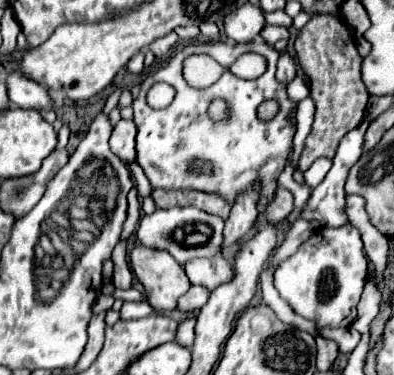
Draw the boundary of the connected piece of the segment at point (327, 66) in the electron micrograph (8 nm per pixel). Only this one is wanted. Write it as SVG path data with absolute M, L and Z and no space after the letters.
M313 16L301 30L301 36L295 42L295 52L301 70L309 78L311 96L317 102L315 124L299 160L299 170L305 172L319 156L333 158L341 138L361 124L369 92L361 80L363 58L357 52L351 30L341 20L335 20L333 16Z

